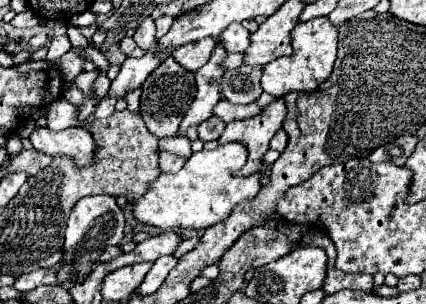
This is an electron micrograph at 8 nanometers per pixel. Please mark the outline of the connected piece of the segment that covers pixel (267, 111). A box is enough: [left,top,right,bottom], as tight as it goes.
[219,97,287,175]

